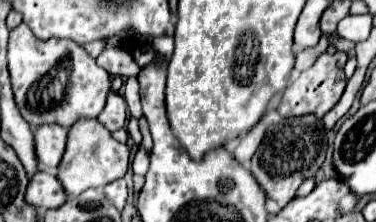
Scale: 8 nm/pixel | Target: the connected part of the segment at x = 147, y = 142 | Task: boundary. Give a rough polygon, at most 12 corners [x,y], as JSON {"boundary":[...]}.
{"boundary":[[139,118],[139,128],[142,134],[140,147],[151,150],[153,140],[148,122]]}

